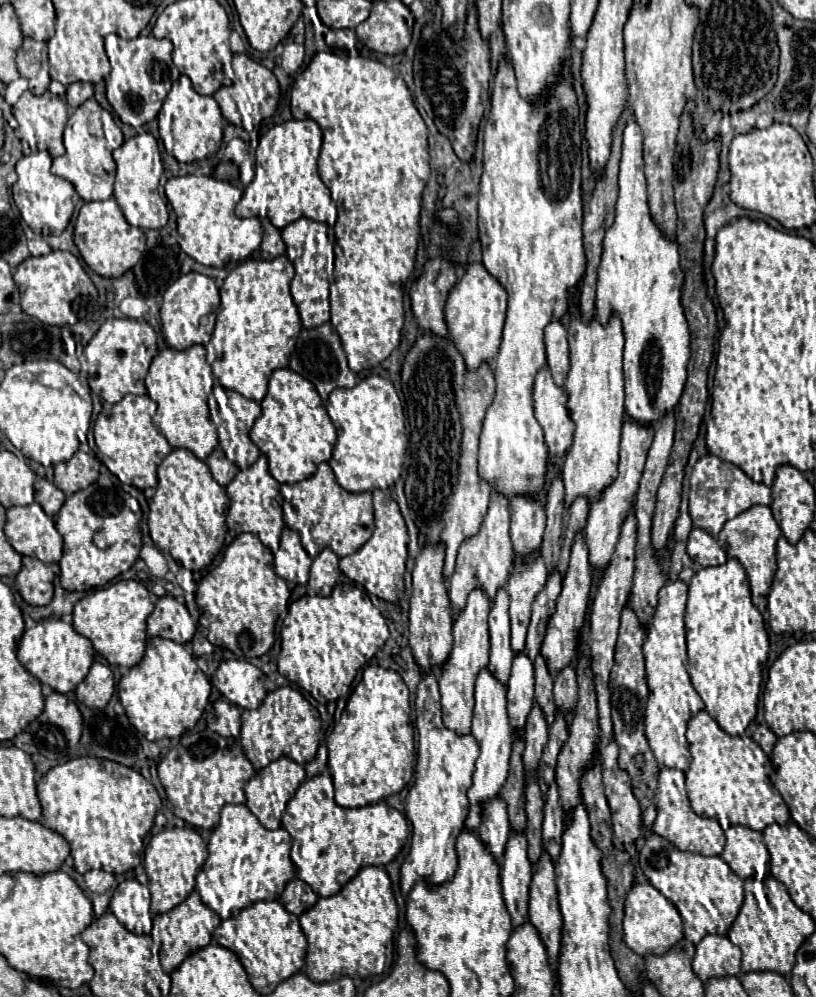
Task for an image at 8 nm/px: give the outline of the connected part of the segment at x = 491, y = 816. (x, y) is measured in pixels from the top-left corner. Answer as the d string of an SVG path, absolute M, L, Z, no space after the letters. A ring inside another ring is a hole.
M497 796L489 804L485 804L483 822L481 822L477 834L483 840L483 844L487 844L489 852L501 862L503 860L503 848L511 836L507 810L505 810L501 796Z

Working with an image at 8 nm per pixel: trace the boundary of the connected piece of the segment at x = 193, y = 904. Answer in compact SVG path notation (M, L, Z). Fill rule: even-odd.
M191 892L187 896L187 900L179 906L175 906L171 912L159 914L153 917L153 925L150 936L152 938L151 952L155 956L159 953L159 958L163 970L167 974L171 974L177 966L181 966L181 962L185 958L189 958L191 954L195 954L199 948L207 946L212 940L213 930L221 924L221 918L201 902L197 892Z

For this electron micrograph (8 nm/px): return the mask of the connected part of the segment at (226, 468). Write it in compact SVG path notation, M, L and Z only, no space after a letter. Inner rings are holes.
M215 448L205 462L207 462L213 478L215 478L215 480L219 482L219 486L223 486L223 488L225 488L225 486L235 478L235 474L239 472L239 468L235 468L235 464L231 464L231 462L227 460L227 456L225 456L225 452L223 452L221 448Z

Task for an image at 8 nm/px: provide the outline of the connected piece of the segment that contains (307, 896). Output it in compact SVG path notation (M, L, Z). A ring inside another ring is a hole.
M293 878L287 884L287 888L283 890L283 894L279 896L279 902L287 908L287 912L291 912L295 916L301 916L309 908L313 908L317 900L319 900L319 896L307 884L303 884L303 880L299 880L299 878Z

